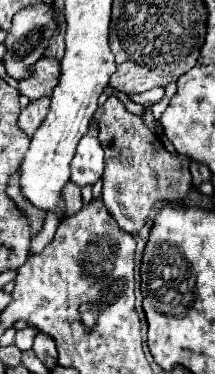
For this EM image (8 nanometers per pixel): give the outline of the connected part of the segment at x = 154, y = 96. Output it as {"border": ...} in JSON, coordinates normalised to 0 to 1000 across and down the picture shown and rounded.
{"border":[[[712,235],[712,241],[665,246],[665,251],[600,251],[600,267],[637,273],[637,278],[665,278],[665,283],[712,283],[712,278],[730,278],[758,257],[767,257],[767,241],[758,241],[758,235]]]}

